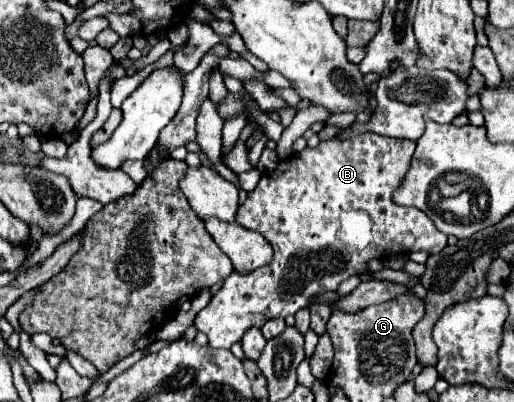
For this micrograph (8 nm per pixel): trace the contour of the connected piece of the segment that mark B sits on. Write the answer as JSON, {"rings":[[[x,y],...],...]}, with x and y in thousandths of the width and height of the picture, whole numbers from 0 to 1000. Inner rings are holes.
{"rings":[[[702,331],[667,351],[625,351],[613,371],[593,366],[589,376],[570,381],[562,396],[543,400],[531,425],[512,430],[496,475],[488,475],[477,505],[465,515],[461,555],[484,575],[508,580],[531,614],[531,644],[516,664],[504,664],[481,684],[453,674],[438,694],[434,714],[414,734],[407,759],[379,789],[379,813],[407,838],[407,858],[449,868],[453,853],[465,853],[473,843],[481,818],[508,818],[512,803],[519,803],[523,794],[554,794],[558,784],[574,784],[582,769],[601,764],[609,739],[652,724],[660,704],[667,704],[683,684],[710,679],[722,644],[745,644],[761,629],[792,634],[819,619],[831,629],[854,629],[870,609],[870,585],[850,575],[850,565],[823,525],[776,515],[761,500],[761,475],[780,460],[804,376],[807,351]],[[679,525],[710,525],[726,555],[726,595],[702,624],[667,600],[667,535]]]}

